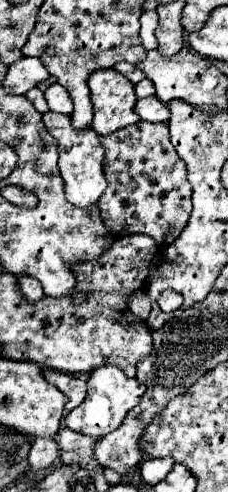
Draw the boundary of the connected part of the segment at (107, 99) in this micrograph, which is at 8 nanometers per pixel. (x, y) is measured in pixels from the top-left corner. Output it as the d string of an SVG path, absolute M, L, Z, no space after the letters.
M99 69L89 77L89 87L91 87L91 101L95 107L93 131L97 131L99 135L109 135L117 129L123 129L139 121L139 115L133 111L135 101L137 101L133 85L121 73L117 73L115 69Z

